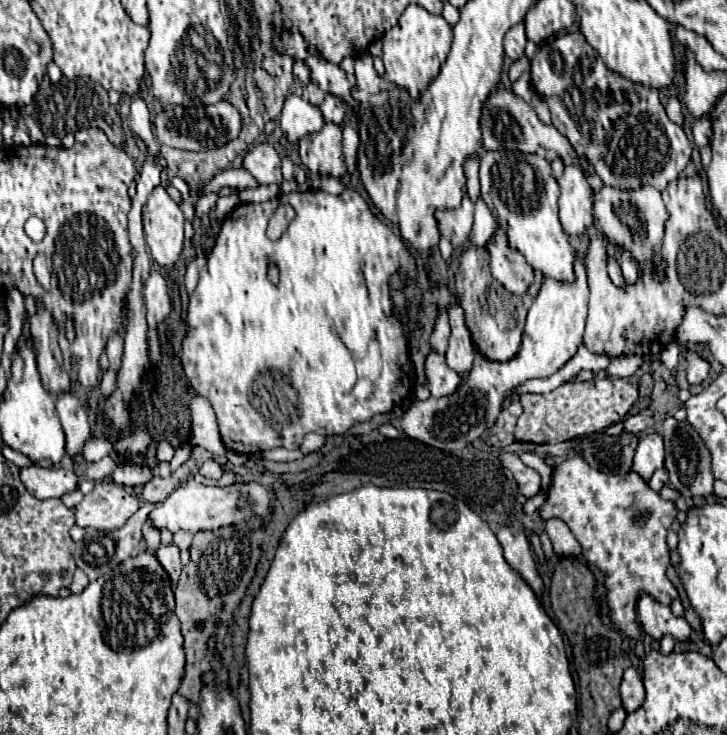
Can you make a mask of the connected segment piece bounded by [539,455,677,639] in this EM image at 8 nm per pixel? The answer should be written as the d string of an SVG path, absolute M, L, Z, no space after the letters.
M581 455L565 459L553 469L553 483L539 513L543 521L553 517L565 521L583 547L583 557L605 573L609 617L627 637L639 639L641 635L637 621L637 601L641 593L651 595L663 605L671 605L677 597L667 577L669 547L665 543L667 531L677 517L677 507L661 499L635 471L607 475L589 467Z

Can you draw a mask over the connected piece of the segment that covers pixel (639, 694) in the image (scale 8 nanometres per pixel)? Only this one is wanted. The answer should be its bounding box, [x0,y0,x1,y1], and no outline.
[621,667,645,713]

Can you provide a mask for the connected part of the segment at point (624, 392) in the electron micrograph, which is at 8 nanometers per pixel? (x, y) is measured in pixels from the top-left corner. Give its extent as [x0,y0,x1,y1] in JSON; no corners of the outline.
[515,377,638,443]

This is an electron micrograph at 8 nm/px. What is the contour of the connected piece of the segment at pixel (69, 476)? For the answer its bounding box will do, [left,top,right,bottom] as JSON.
[21,467,77,499]

